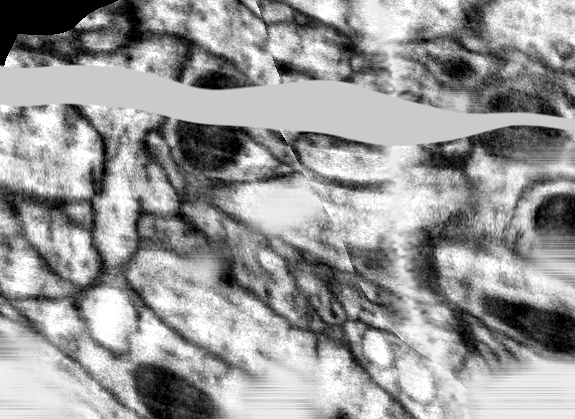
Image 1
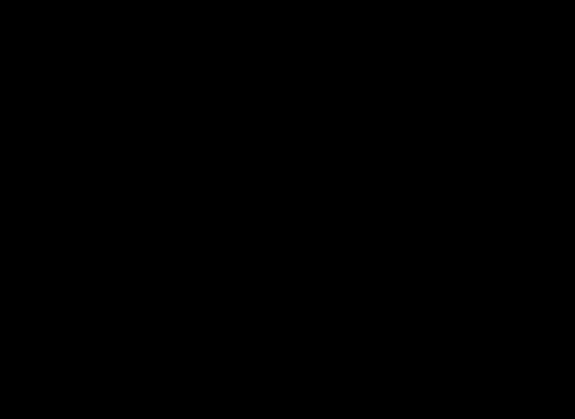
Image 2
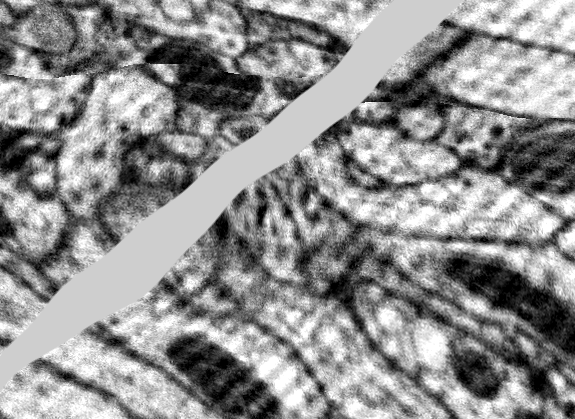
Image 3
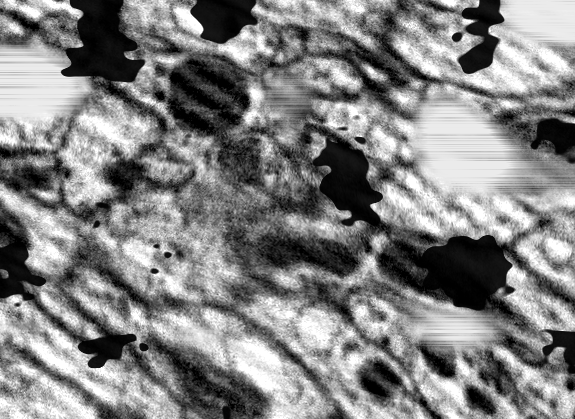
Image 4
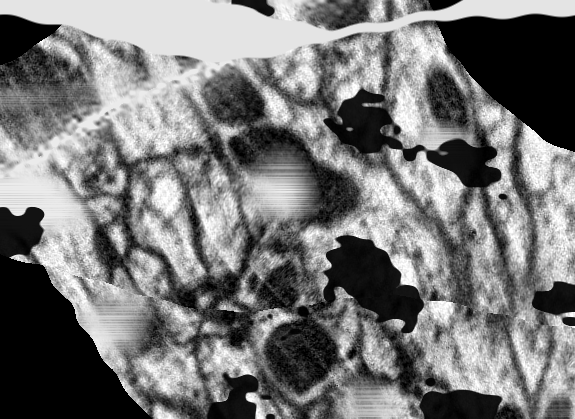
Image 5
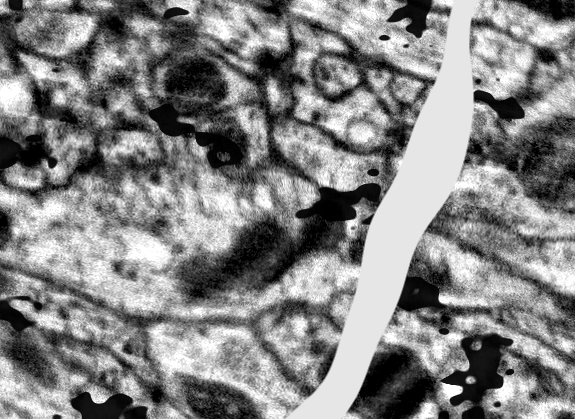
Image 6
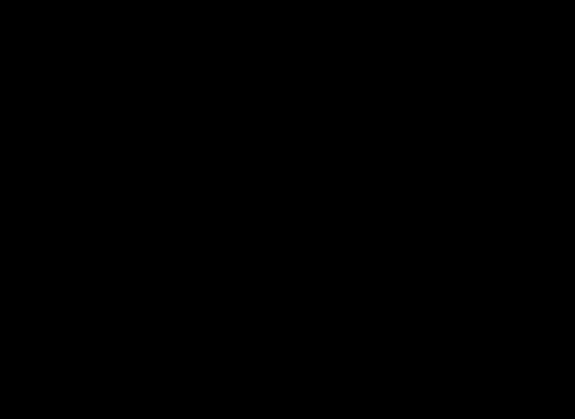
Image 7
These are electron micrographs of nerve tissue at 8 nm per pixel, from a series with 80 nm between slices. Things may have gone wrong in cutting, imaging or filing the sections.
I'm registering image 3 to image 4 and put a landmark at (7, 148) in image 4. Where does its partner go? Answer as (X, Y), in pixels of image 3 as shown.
(8, 128)

